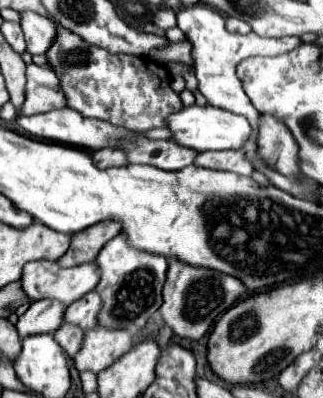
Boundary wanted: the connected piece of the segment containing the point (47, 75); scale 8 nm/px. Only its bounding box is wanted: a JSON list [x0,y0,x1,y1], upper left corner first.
[21,66,67,114]

